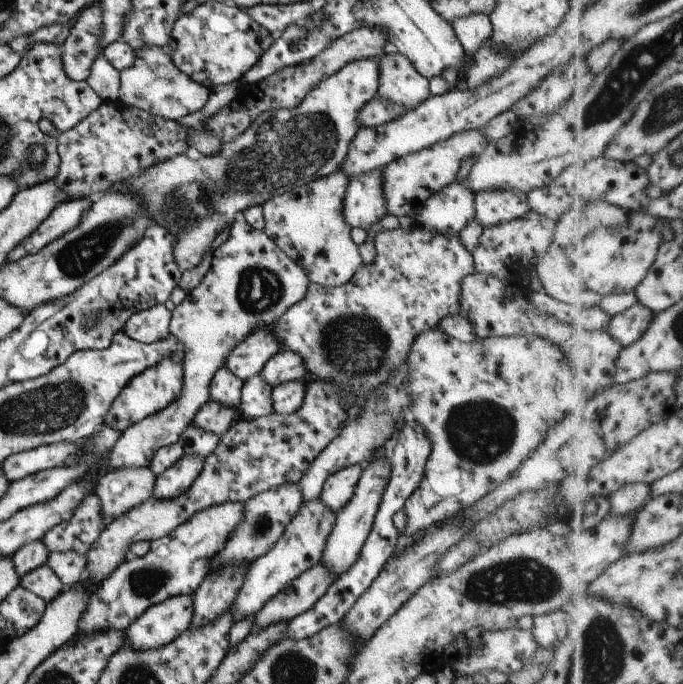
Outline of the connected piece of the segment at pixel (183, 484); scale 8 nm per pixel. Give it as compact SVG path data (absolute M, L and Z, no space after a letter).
M183 455L176 464L155 478L153 496L169 500L186 493L203 470L204 462L195 455Z

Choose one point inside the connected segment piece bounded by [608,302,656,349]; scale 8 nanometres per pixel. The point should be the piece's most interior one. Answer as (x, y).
(628, 328)

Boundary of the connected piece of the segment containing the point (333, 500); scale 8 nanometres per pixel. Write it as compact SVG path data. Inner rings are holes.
M355 465L332 474L323 485L319 500L334 514L353 498L364 466Z

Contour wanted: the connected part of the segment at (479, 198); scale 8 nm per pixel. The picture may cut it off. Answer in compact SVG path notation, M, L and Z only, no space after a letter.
M483 191L476 194L475 220L483 229L523 218L529 212L527 194Z

